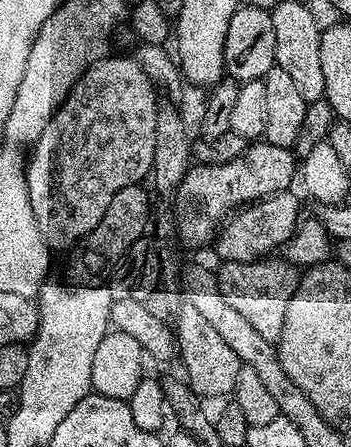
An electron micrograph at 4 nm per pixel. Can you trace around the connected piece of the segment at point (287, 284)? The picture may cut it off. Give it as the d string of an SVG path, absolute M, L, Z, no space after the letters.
M277 256L255 262L225 262L222 267L222 270L216 271L216 276L223 300L227 300L235 312L248 320L259 331L259 336L263 336L263 340L274 344L280 342L283 316L291 296L297 290L298 267Z

